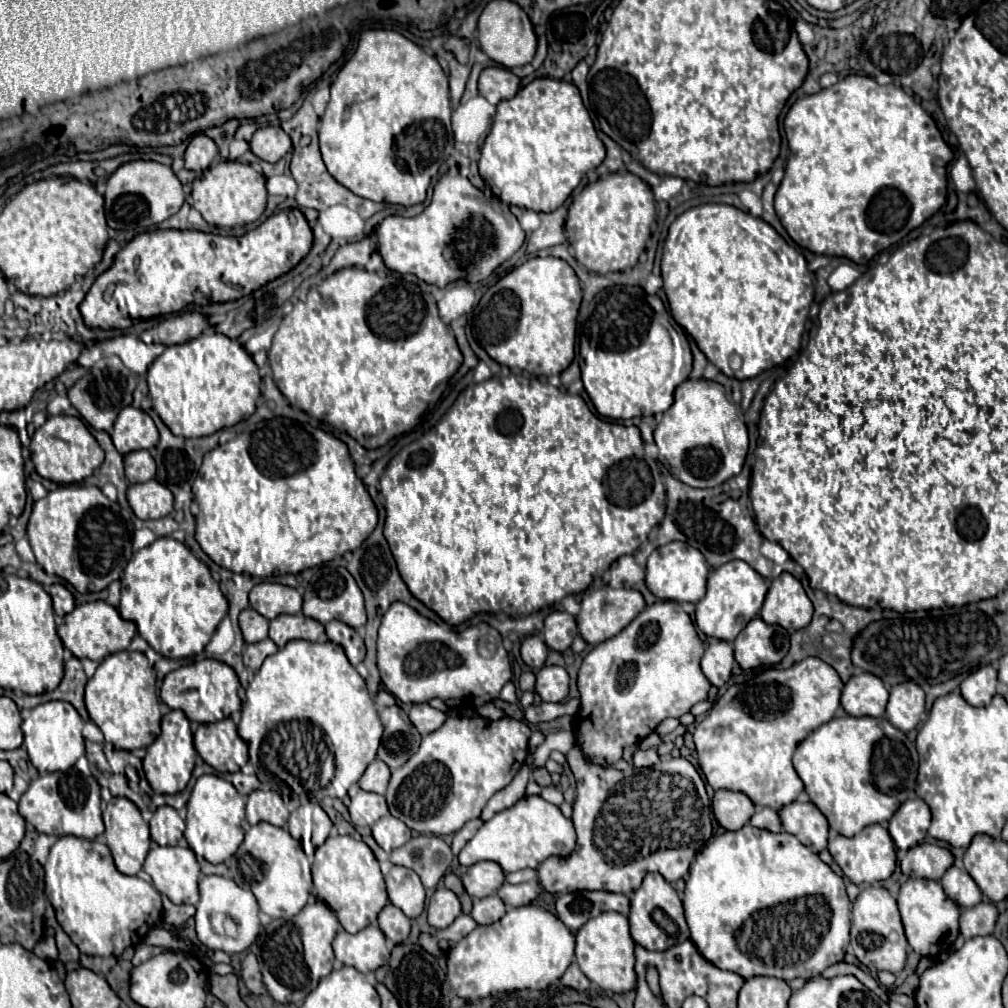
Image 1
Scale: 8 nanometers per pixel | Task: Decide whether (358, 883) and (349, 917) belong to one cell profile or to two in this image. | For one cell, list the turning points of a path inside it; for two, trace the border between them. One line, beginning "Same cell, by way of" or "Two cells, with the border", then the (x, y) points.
Same cell, by way of (347, 898)

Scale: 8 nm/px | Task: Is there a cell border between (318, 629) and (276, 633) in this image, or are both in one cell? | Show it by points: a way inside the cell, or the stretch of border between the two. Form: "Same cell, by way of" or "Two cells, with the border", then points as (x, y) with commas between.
Same cell, by way of (291, 633), (284, 631)

